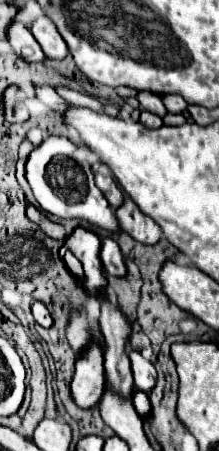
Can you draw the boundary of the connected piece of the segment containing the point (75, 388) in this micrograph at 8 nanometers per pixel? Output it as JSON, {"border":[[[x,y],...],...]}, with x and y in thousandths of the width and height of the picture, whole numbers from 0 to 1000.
{"border":[[[411,754],[402,772],[365,780],[320,860],[356,900],[429,900],[457,887],[475,869],[475,780],[457,758]]]}

